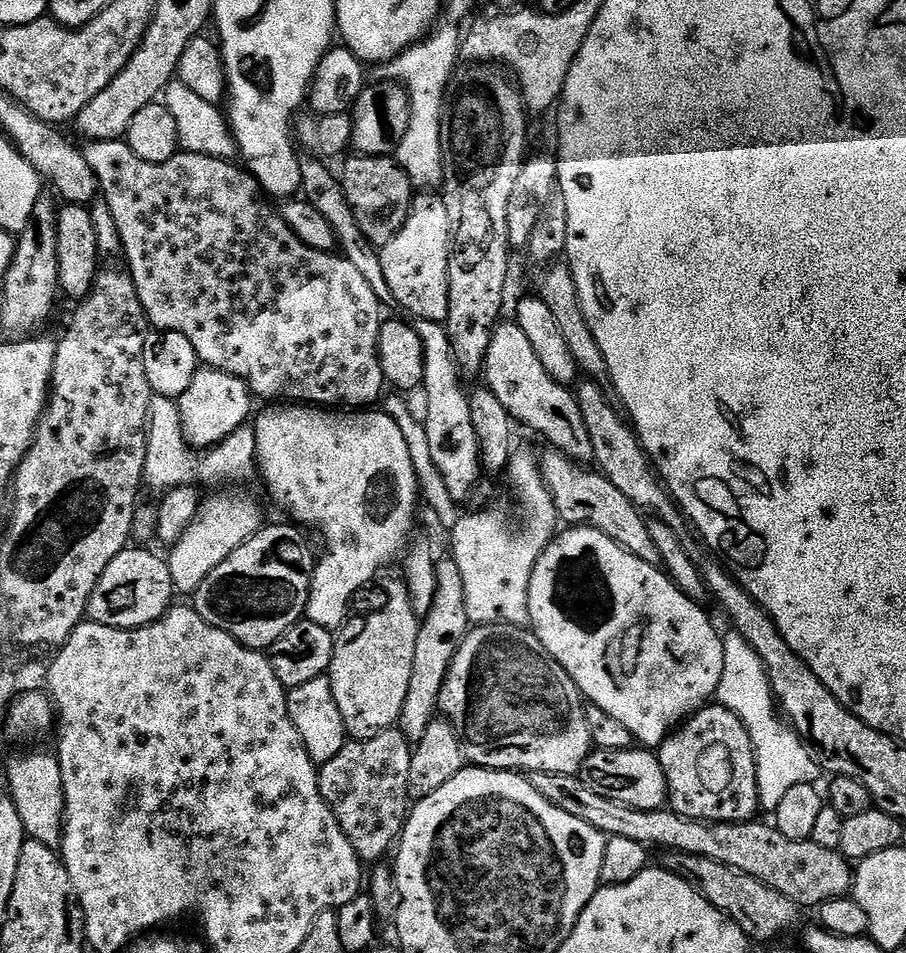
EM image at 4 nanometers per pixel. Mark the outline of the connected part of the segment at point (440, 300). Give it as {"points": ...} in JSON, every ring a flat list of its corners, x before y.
{"points":[[420,190,412,197,406,222,392,238,379,249,383,277,390,286,401,309,408,311,409,317,416,320,444,324,448,319,448,259,452,249,450,238,450,214,446,214,446,202,436,190]]}

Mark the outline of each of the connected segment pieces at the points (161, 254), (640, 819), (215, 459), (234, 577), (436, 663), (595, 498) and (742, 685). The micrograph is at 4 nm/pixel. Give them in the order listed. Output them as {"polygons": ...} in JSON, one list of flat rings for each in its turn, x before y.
{"polygons":[[[123,139,93,140,83,145,82,151,86,162,90,162,94,170,99,191,109,203,120,235,122,255,128,259,126,270,132,275,132,281,138,290,138,298,153,329,186,334,201,365,242,378,248,383,253,397,260,399,261,396,264,402,295,402,329,410,364,410,375,405,372,403,376,399,377,401,381,399,380,391,386,388,386,381,376,353,382,323,382,315,380,316,382,305,379,298,375,296,365,278,358,274,357,267,352,266,344,255,306,246,306,242,302,242,298,234,290,230,290,226,281,218,279,211,267,204,269,201,262,195,262,189,251,172,245,170,239,163,229,162,222,157,185,150,177,152,166,162,157,164,142,162,142,158,138,158,138,154,134,154,134,150,130,150,130,146]],[[533,772,530,776,533,786,558,810,566,810,566,814,571,814,574,818,579,818,581,822,586,822,586,826,594,826,594,830,604,833,605,837,617,836,618,838,631,838,633,842,653,849,664,848,668,852,681,852,687,856,705,856,714,858,714,862,722,862,731,868,737,868,742,874,750,878,758,878,770,890,778,890,778,894,786,894,801,909,812,908,825,904,828,900,833,900,839,896,847,896,852,891,852,878,854,868,849,861,840,855,839,851,831,852,822,846,818,846,810,840,795,840,786,838,771,823,756,824,757,822,737,822,734,824,709,824,703,820,687,820,685,816,679,816,676,812,667,807,658,810,643,812,637,808,632,808,622,802,614,802,610,798,602,798,602,794,594,794,586,782,580,780,579,775,567,776,566,774,550,774,549,772]],[[153,395,148,411,148,449,144,479,147,487,171,490,178,486,200,484,240,484,257,475,256,429,245,426,211,448,197,450,190,447,182,434,180,405,173,397]],[[272,524,261,527,251,538,238,550,234,550,214,569,198,586,194,594,194,607,196,613,210,626,218,630,226,630,239,644,246,645,247,648,257,650,268,650,286,630,290,630,294,625,305,619,308,611,308,591,312,585,309,573,299,572,296,568,291,568,286,561,280,560,276,553,276,548,288,548,299,538,301,529,288,524]],[[451,558,437,559,434,602,420,622,418,646,414,646,414,670,410,673,410,690,406,690,406,702,402,702,398,725,409,742,420,740,422,734,426,734,426,726,430,726,432,721,437,719,438,698,442,694,450,662,454,662,454,654,458,654,458,646,462,646,469,631,470,623,467,618,465,587,462,586,461,573]],[[555,450,546,452,538,460,540,474,552,495,559,519,568,526,598,530,618,542,618,546,634,554,634,558,642,558,642,562,660,568,660,555,654,541,650,539,645,513,634,507,632,501,622,494,622,490,617,490,599,471,583,472,585,469,579,463,562,453]],[[735,630,723,633,724,665,722,682,718,686,715,699,719,707,729,708,746,726,750,742,754,746,756,759,756,781,760,806,764,810,774,810,782,797,794,790,794,786,813,783,817,778,818,761,800,736,778,715,778,705,772,694,772,687,764,664,748,642]]]}

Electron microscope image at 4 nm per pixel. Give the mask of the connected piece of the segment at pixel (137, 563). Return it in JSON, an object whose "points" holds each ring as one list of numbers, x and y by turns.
{"points":[[129,546,106,566,94,594,90,594,87,619,94,624,111,628,145,628,148,624,158,622,173,607,174,589,168,561,163,555,155,556,144,548]]}

